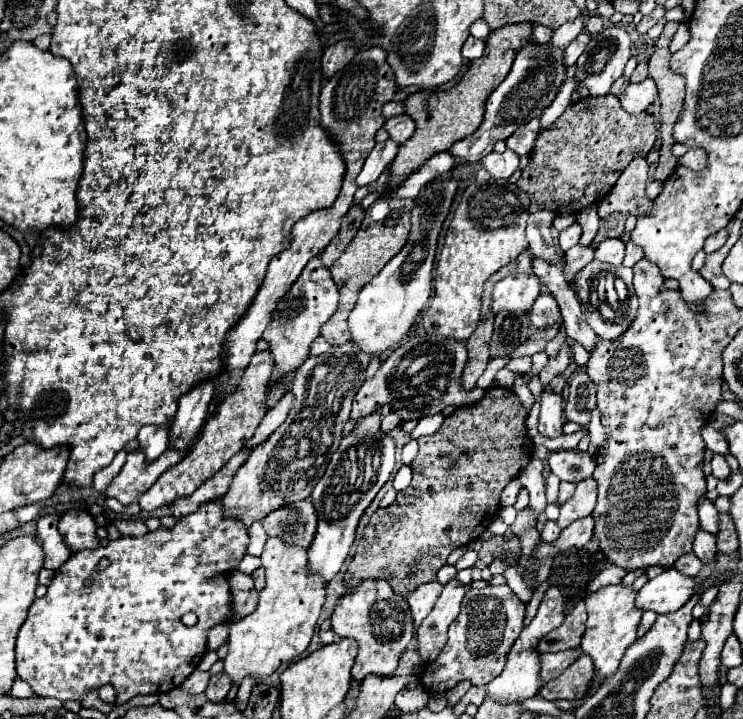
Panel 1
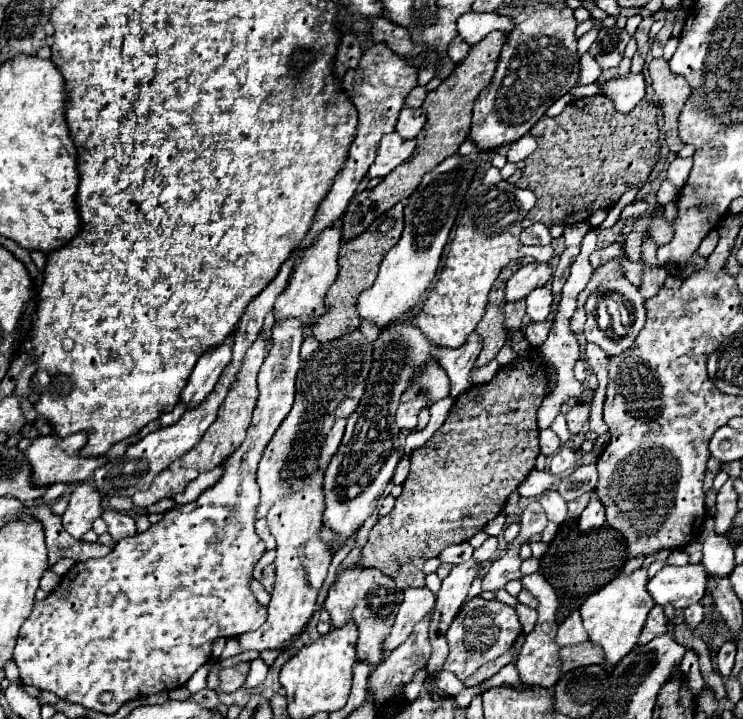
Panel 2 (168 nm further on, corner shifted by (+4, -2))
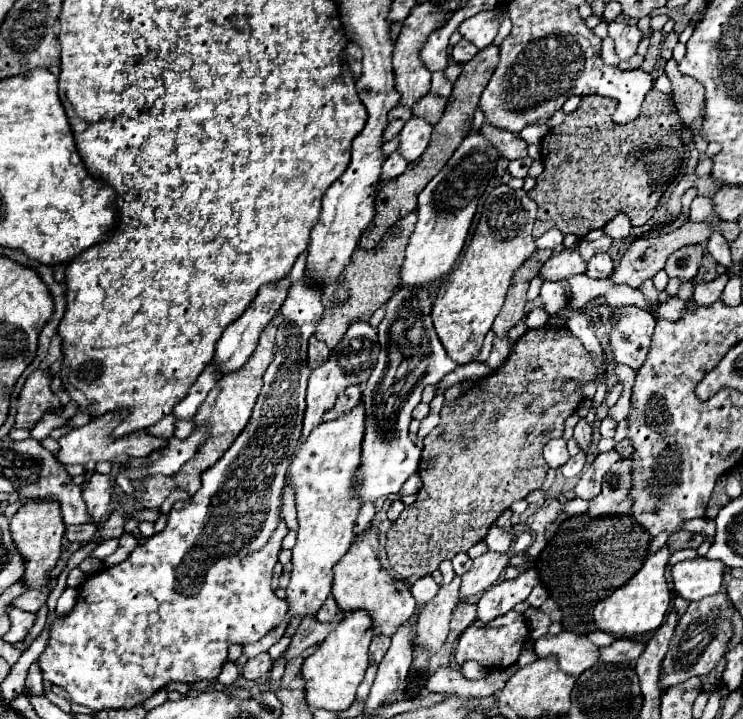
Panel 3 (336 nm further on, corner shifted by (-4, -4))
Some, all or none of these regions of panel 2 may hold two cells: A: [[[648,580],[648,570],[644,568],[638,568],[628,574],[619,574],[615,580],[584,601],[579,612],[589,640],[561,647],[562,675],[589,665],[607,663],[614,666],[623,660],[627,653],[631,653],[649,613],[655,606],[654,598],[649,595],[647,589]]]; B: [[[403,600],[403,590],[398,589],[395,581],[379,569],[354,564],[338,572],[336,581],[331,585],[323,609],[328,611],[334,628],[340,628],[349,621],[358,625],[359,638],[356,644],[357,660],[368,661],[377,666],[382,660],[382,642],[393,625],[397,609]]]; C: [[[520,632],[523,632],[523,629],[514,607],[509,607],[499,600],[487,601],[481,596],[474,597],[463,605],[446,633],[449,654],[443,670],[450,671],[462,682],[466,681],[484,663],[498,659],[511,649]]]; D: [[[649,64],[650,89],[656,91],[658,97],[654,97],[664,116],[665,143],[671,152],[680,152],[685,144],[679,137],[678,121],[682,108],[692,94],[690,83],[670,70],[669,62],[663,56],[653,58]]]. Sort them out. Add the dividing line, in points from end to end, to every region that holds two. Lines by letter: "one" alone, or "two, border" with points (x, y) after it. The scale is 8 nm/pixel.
A: two, border (588, 640), (595, 642), (603, 650), (605, 662)
B: one
C: one
D: one

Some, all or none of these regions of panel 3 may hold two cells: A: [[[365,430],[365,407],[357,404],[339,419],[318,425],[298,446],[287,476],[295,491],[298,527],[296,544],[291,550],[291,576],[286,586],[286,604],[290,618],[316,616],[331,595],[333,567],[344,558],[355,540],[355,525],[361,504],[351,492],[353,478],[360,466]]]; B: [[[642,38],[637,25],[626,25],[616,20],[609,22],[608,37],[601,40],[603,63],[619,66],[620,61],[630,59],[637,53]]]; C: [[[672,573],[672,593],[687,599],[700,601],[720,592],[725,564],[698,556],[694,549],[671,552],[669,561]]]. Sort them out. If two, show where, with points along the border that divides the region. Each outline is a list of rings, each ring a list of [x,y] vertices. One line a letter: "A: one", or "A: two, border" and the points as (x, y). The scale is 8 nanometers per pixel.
A: one
B: two, border (607, 38), (609, 37), (612, 40), (615, 55), (620, 60)
C: two, border (699, 556), (676, 562), (671, 566)

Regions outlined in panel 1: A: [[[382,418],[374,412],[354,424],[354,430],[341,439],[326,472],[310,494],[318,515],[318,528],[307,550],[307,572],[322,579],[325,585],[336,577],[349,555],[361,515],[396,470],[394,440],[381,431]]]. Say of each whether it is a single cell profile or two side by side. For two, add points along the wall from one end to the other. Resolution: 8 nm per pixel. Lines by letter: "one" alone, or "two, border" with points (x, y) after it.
A: one

